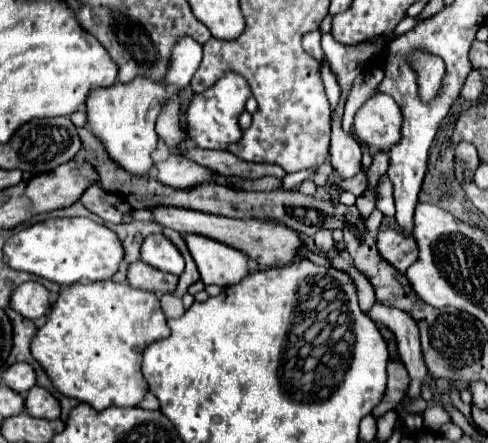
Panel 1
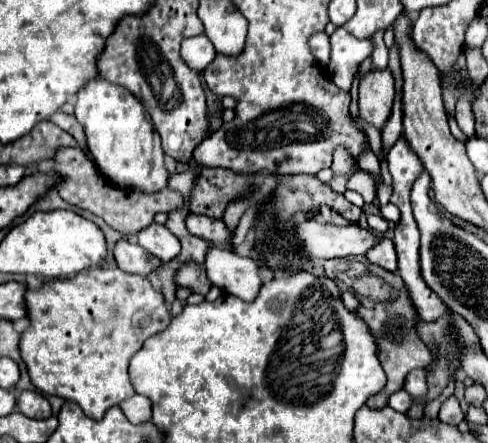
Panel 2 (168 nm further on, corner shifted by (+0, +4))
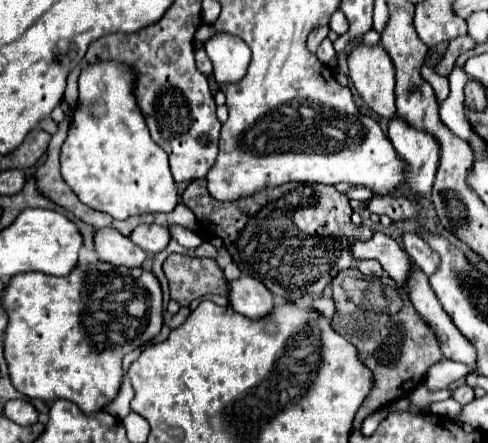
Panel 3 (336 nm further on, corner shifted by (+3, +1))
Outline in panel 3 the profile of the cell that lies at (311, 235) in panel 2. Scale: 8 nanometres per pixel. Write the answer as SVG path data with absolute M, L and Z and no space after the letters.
M375 233L369 241L355 241L351 245L351 255L357 261L377 259L383 265L385 273L397 281L397 285L405 285L409 275L409 255L395 239L383 233Z

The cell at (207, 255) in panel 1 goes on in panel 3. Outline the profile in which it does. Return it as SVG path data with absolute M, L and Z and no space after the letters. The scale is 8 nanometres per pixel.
M241 275L239 279L227 283L229 283L229 303L237 313L249 319L257 319L265 317L273 307L269 289L265 289L265 285L255 277Z

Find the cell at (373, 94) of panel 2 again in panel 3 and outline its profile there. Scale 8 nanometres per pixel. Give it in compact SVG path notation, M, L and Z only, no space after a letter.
M359 43L353 53L349 55L349 77L357 89L357 93L361 95L361 99L369 105L371 111L375 111L379 117L391 117L395 113L395 69L393 63L389 59L389 55L385 53L385 49L381 45L369 47Z

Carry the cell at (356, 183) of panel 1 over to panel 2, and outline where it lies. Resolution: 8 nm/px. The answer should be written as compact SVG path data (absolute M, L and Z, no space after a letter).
M356 172L350 182L348 182L348 190L356 190L358 194L362 194L364 202L372 202L374 200L374 180L372 176L368 176L366 172Z

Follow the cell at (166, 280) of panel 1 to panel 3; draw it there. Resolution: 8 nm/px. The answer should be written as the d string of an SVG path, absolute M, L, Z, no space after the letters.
M97 229L95 231L95 251L101 261L111 265L141 267L147 259L147 253L141 251L129 237L121 235L117 229Z

